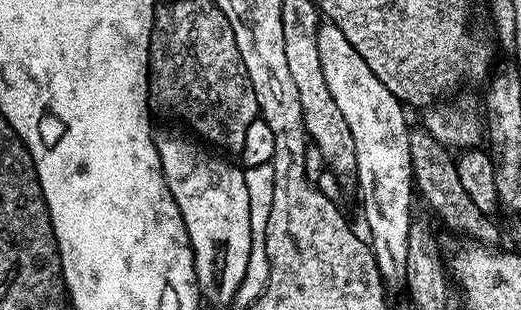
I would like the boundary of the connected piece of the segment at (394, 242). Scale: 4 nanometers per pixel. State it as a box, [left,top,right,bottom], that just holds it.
[317,22,413,285]

